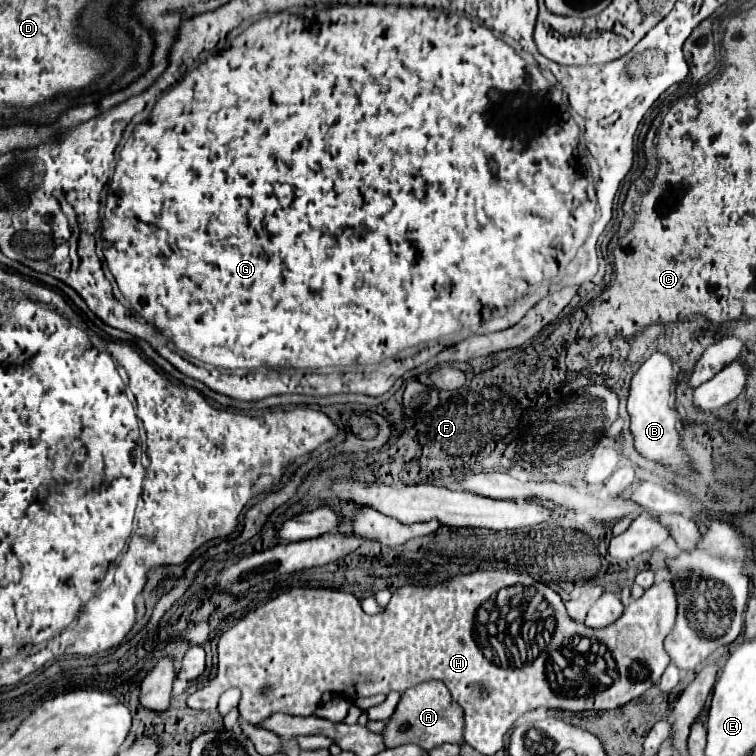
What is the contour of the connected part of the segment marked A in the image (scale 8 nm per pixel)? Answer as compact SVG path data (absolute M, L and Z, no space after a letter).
M424 681L412 689L408 689L396 707L396 713L390 717L384 729L384 743L386 747L400 747L404 743L420 745L422 749L430 751L444 743L464 745L464 713L456 701L448 695L448 689L442 681Z

